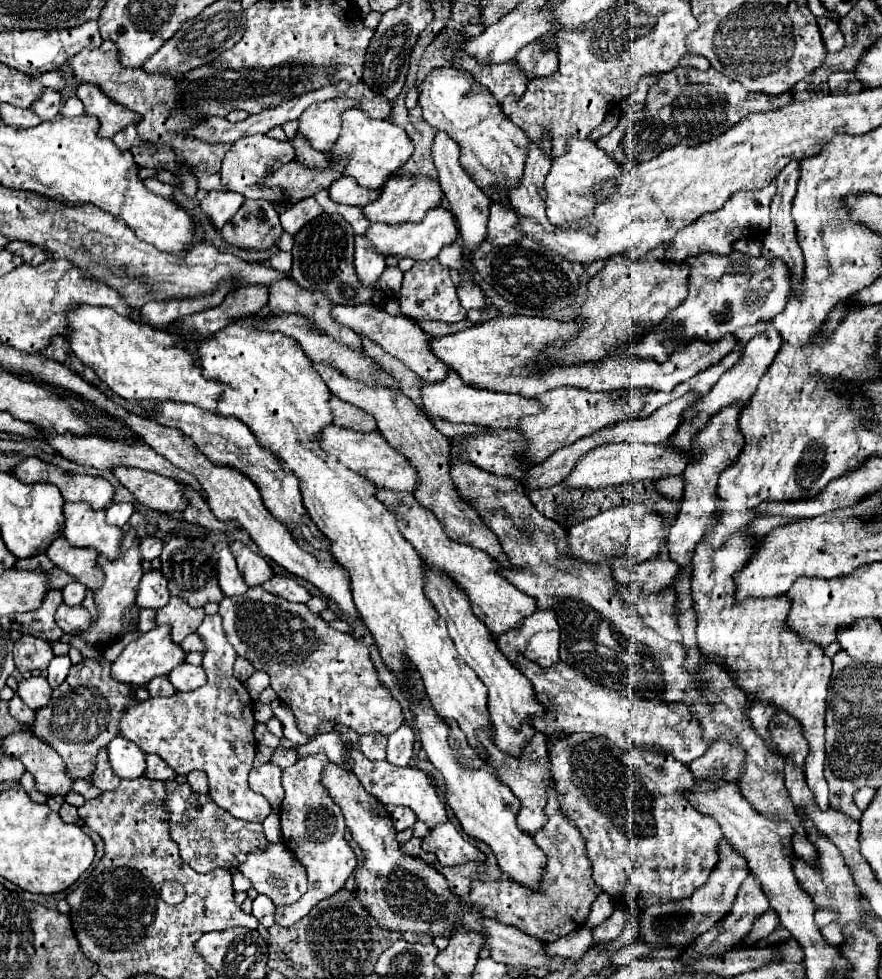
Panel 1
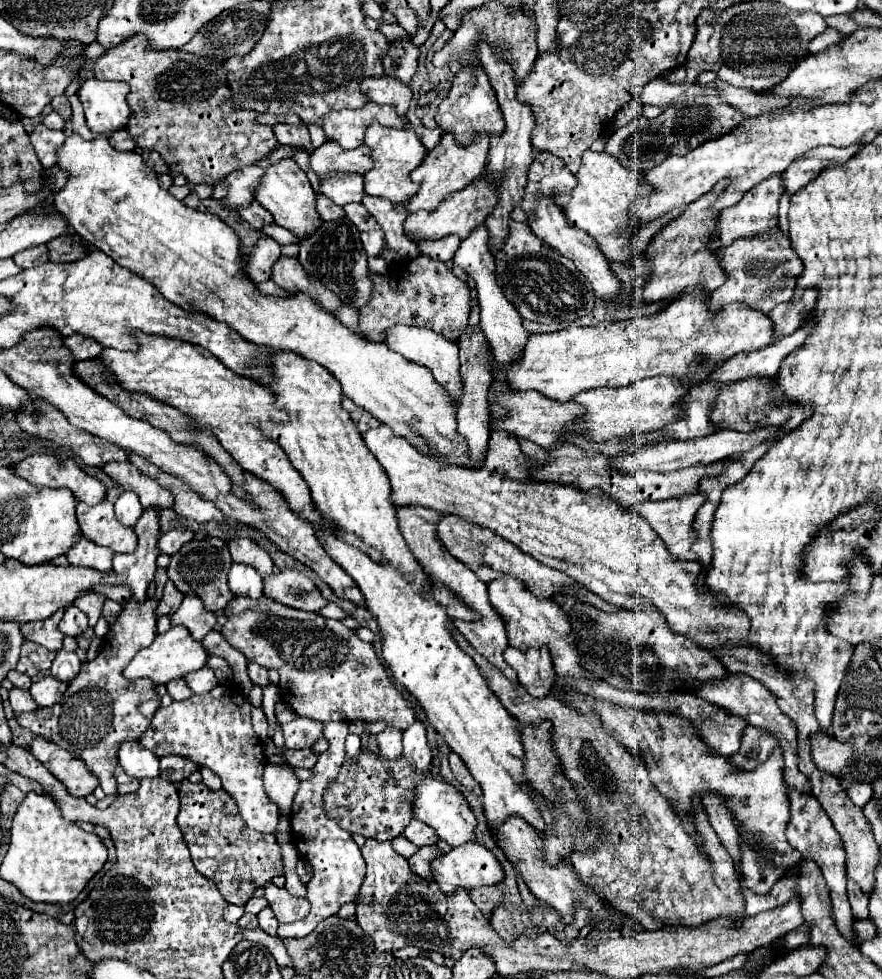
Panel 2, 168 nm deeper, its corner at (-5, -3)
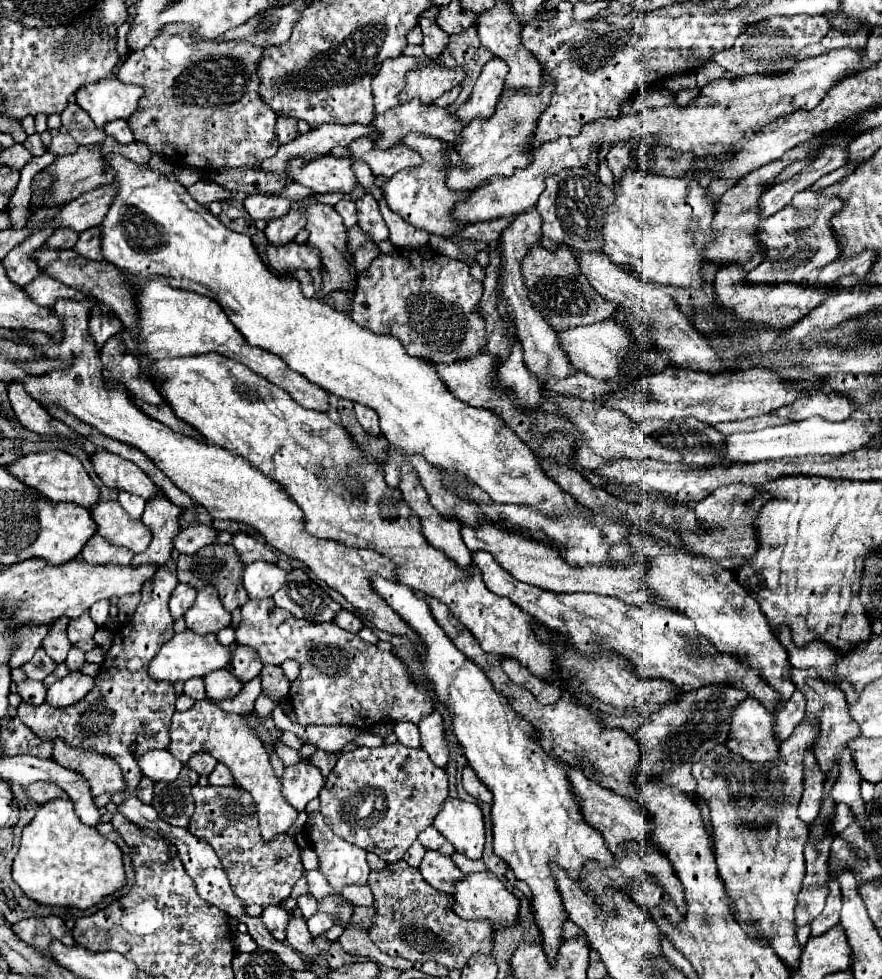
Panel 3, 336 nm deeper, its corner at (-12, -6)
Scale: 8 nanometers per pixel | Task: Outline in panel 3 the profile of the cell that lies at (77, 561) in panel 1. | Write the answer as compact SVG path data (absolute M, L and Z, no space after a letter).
M94 535L82 549L82 559L92 565L108 565L108 563L130 565L132 557L134 557L132 551L112 545L106 539L102 539L100 535Z

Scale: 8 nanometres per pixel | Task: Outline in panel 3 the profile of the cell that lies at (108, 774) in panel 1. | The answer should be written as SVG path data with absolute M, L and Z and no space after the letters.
M142 777L142 781L140 781L140 785L138 785L136 791L138 791L138 799L142 803L150 803L152 797L154 797L154 783L148 777Z

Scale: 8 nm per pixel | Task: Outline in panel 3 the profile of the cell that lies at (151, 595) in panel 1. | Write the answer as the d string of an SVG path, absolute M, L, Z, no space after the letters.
M178 583L178 587L172 591L170 597L170 613L174 619L184 617L184 613L190 609L190 605L196 599L196 589L188 587L186 583Z

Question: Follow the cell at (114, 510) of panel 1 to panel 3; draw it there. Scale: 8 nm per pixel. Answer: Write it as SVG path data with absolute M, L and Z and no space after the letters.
M120 491L120 497L118 497L118 503L124 507L124 511L130 513L132 519L140 519L142 517L142 511L144 511L144 505L146 501L138 495L132 495L128 491Z

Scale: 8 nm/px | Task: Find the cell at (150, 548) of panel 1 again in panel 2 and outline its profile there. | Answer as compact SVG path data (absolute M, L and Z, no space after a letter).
M175 528L175 530L169 530L169 532L165 532L161 538L159 538L159 550L161 550L161 554L175 554L183 544L187 544L189 540L193 540L193 532L191 530L179 530L179 528Z

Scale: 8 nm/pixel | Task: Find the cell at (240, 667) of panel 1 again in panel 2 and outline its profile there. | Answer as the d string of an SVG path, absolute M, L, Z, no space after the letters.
M249 662L249 678L251 678L253 684L257 684L257 686L261 686L261 688L265 688L265 686L271 684L267 670L265 670L263 666L253 664L253 662Z

